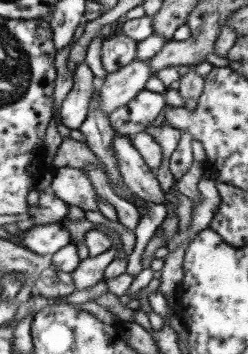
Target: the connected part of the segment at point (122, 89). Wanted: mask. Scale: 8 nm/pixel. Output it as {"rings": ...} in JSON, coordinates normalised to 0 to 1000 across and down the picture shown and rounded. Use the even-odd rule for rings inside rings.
{"rings":[[[597,167],[536,169],[480,201],[431,203],[411,226],[403,263],[403,308],[440,331],[464,305],[504,297],[552,266],[585,260],[585,234],[621,201],[605,198]]]}

